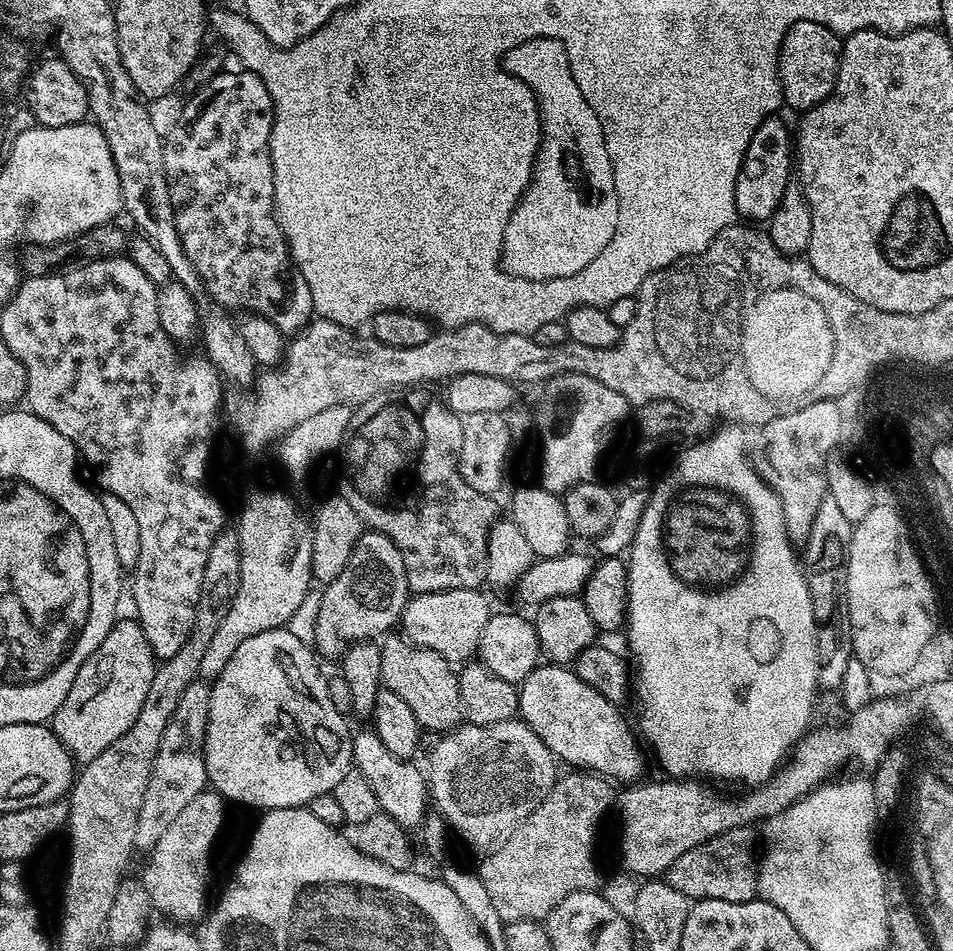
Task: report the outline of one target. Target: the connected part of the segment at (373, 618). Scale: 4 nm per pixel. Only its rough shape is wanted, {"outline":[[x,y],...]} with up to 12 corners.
{"outline":[[361,531],[322,593],[321,657],[343,657],[401,623],[406,566],[386,534]]}

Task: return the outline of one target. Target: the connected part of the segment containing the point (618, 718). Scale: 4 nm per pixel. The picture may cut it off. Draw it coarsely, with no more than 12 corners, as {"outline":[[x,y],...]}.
{"outline":[[571,667],[518,685],[552,755],[613,782],[643,777],[621,709]]}

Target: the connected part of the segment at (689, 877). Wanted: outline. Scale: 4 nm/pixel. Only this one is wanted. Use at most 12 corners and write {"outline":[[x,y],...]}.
{"outline":[[757,829],[686,850],[666,879],[692,902],[750,902]]}

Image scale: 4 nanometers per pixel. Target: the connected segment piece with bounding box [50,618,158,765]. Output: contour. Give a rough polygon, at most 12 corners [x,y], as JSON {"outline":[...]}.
{"outline":[[117,619],[50,721],[89,764],[134,726],[156,655]]}

